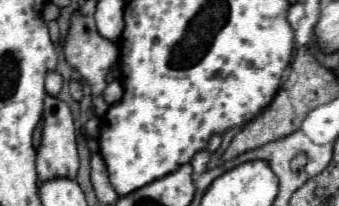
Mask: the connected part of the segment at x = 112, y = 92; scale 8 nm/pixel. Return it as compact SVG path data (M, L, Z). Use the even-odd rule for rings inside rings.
M110 81L110 83L106 85L106 89L104 89L102 97L104 97L104 101L106 101L108 105L116 103L116 101L122 97L122 85L120 85L118 81Z

